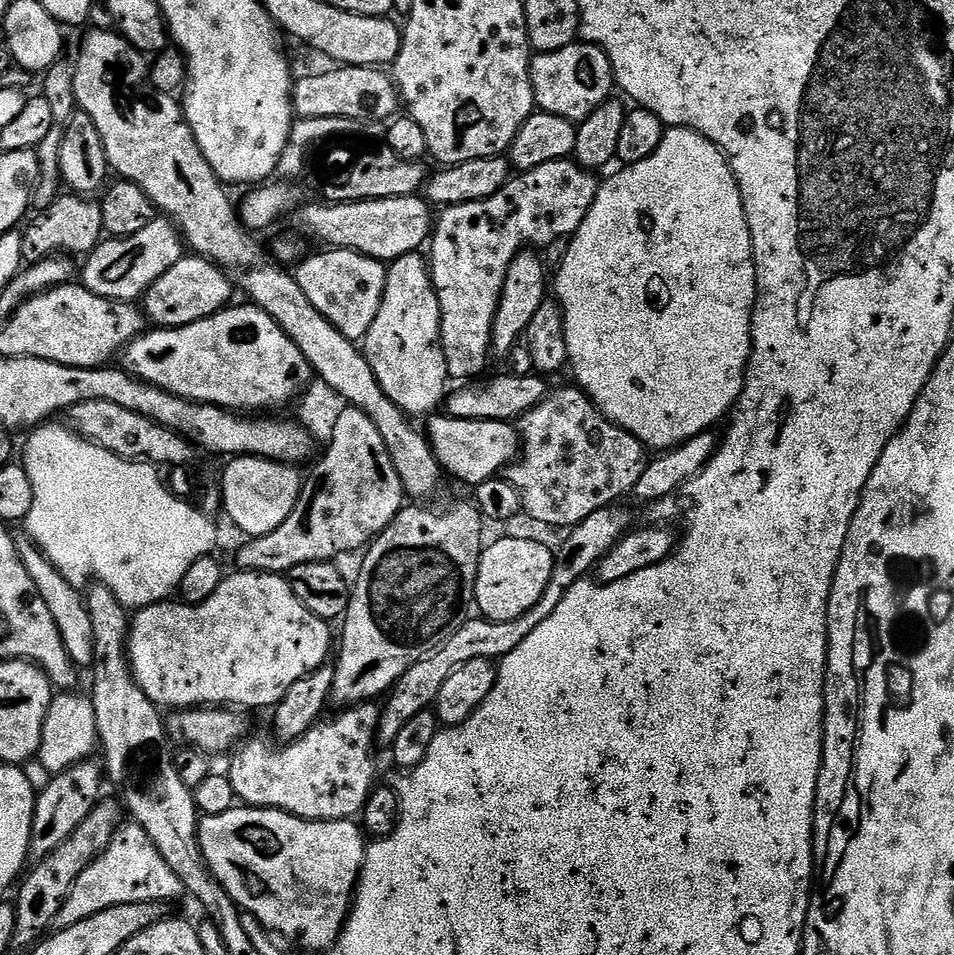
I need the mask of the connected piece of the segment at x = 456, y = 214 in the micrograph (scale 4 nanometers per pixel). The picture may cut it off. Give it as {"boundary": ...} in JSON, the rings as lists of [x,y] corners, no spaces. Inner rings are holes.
{"boundary":[[[572,158],[546,162],[509,179],[504,188],[490,198],[453,204],[435,217],[426,259],[432,274],[432,288],[440,303],[440,345],[446,358],[448,375],[453,381],[472,382],[485,375],[484,367],[492,352],[492,323],[510,262],[514,262],[525,246],[552,244],[559,236],[571,238],[575,234],[576,227],[586,218],[596,197],[598,180],[592,176],[595,175],[581,168]]]}

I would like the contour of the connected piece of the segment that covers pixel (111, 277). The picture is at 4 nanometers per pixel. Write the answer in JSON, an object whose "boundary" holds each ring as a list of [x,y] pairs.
{"boundary":[[[157,218],[150,222],[150,226],[138,230],[138,234],[105,239],[94,251],[89,252],[82,264],[82,283],[85,288],[102,298],[136,302],[150,286],[154,286],[158,278],[162,278],[162,274],[166,274],[166,270],[170,270],[170,266],[174,266],[174,262],[178,262],[180,257],[185,255],[185,252],[186,245],[176,225],[167,218]]]}

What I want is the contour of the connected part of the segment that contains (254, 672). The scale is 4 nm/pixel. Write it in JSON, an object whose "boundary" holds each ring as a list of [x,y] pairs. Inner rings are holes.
{"boundary":[[[233,571],[233,576],[225,575],[220,581],[218,590],[206,598],[206,602],[201,604],[186,604],[183,602],[165,602],[162,604],[151,604],[145,608],[139,609],[131,617],[128,630],[128,662],[132,665],[132,676],[138,682],[138,686],[150,698],[153,704],[161,709],[167,710],[187,710],[190,708],[202,708],[205,706],[235,706],[240,710],[249,710],[248,708],[268,708],[275,709],[280,700],[302,678],[306,678],[314,670],[318,670],[322,665],[329,663],[330,656],[328,651],[334,648],[334,632],[331,632],[329,621],[318,618],[290,590],[287,579],[283,575],[275,572],[241,572]]]}

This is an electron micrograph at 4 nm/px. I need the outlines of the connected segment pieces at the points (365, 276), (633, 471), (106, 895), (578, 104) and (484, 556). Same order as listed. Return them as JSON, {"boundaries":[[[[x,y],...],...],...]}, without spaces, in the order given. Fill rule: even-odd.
{"boundaries":[[[[349,248],[320,251],[324,252],[317,256],[309,255],[295,265],[294,275],[298,286],[302,286],[302,294],[310,298],[314,310],[326,317],[347,340],[363,341],[382,306],[388,277],[385,265],[372,256],[351,252]]],[[[579,387],[560,388],[549,391],[542,403],[534,406],[518,421],[521,450],[518,459],[509,464],[506,478],[520,491],[520,507],[523,515],[549,524],[552,528],[571,530],[575,524],[590,518],[594,510],[613,507],[624,495],[635,493],[638,478],[646,470],[650,459],[649,449],[630,434],[630,430],[620,428],[607,420],[593,404],[592,399]]],[[[128,822],[112,837],[104,853],[93,860],[90,867],[74,882],[62,910],[58,910],[55,927],[69,928],[82,918],[90,918],[90,914],[98,914],[102,910],[110,910],[110,906],[126,906],[134,902],[173,902],[185,895],[182,882],[170,866],[158,854],[154,842],[135,822]]],[[[573,42],[562,50],[533,55],[532,89],[539,111],[579,122],[594,114],[613,95],[612,64],[598,45]]],[[[504,536],[496,540],[492,545],[485,547],[480,554],[480,565],[476,575],[475,607],[480,607],[479,615],[485,620],[497,620],[498,622],[510,622],[510,618],[518,618],[526,614],[542,598],[546,586],[550,582],[552,562],[554,559],[553,549],[539,544],[536,540],[527,540],[524,536]]]]}

